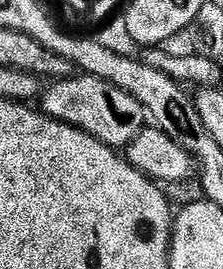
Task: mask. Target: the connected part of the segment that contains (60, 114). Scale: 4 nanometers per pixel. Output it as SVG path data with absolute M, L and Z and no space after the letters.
M75 73L66 79L52 82L48 87L51 88L48 91L46 88L41 95L43 114L65 125L80 127L82 131L110 147L127 148L142 133L143 128L148 126L149 116L141 101L125 93L125 89L109 81L101 81L101 77Z

